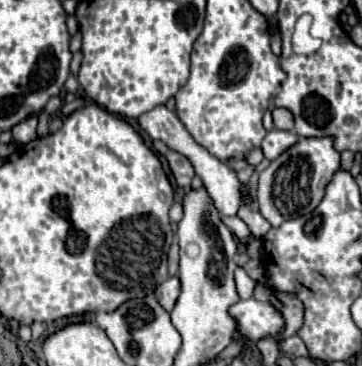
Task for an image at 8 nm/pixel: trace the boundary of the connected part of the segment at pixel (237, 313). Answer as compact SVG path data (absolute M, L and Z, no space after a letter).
M247 299L231 305L231 317L237 323L237 331L257 343L263 335L279 335L279 327L285 327L283 313L269 301Z

